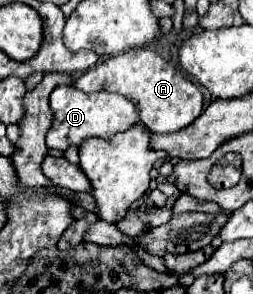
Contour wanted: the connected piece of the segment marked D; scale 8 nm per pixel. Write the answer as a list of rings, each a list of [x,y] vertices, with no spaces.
[[[76,86],[54,88],[50,94],[50,110],[52,110],[54,122],[46,136],[46,144],[48,148],[58,148],[62,152],[70,146],[80,146],[86,138],[92,138],[92,136],[110,140],[114,134],[126,132],[130,126],[138,122],[136,106],[124,96],[112,94],[112,92],[86,94],[86,92],[80,92]]]

